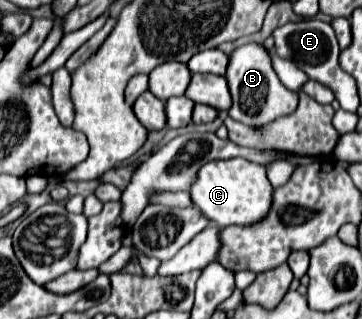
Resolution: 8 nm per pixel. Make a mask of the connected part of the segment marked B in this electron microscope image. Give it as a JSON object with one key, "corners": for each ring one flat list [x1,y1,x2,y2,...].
{"corners":[[261,44,239,46,229,58,225,78,227,78,229,90,231,90,231,98,233,98,229,116,241,124,247,124,251,128,263,128,269,122,291,114,297,108,297,92,287,90,281,84,281,80,277,78,275,70,271,66,269,54]]}

